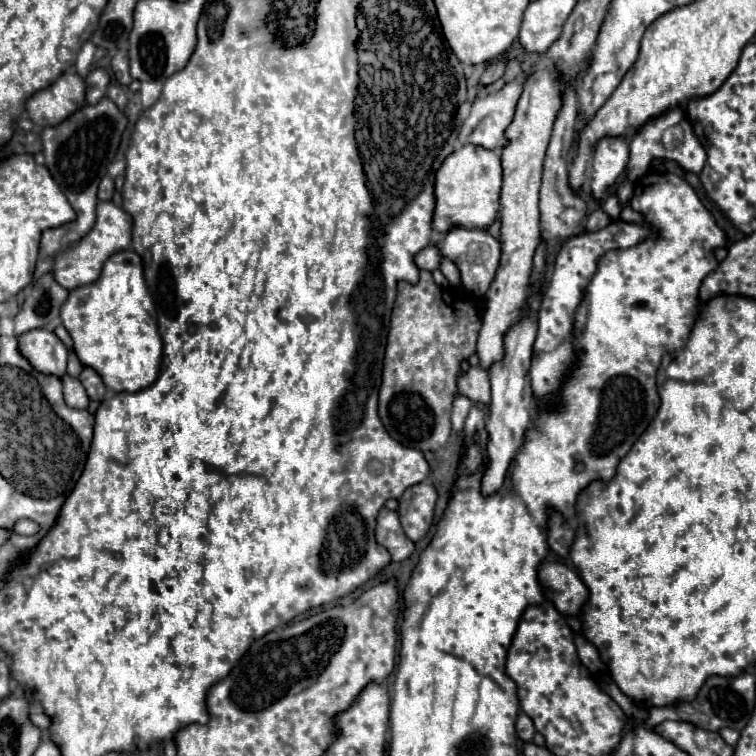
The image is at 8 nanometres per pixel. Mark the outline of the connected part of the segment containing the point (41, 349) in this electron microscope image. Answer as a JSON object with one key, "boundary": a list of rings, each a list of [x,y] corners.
{"boundary":[[[30,330],[20,338],[20,352],[28,362],[44,374],[54,374],[62,378],[66,374],[68,350],[62,340],[50,330]]]}

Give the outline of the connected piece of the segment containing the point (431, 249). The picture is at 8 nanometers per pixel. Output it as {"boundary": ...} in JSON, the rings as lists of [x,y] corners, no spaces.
{"boundary":[[[426,246],[414,256],[414,262],[420,270],[430,270],[432,272],[440,266],[440,252],[438,252],[436,246]]]}

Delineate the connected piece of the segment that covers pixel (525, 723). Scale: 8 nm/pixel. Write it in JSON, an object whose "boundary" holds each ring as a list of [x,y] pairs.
{"boundary":[[[518,714],[518,722],[516,722],[516,732],[520,736],[522,742],[530,742],[534,736],[534,724],[530,722],[530,718],[526,714]]]}

